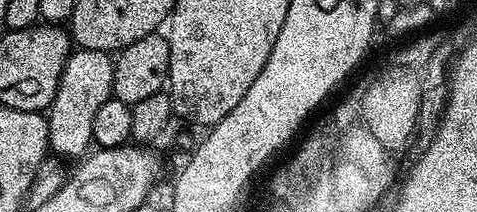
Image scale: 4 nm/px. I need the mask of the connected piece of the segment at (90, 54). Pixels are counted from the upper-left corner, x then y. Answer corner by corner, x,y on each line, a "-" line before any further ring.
71,50
56,89
56,97
50,102
46,115
50,151
55,156
77,160
91,150
92,117
96,117
96,109
100,109
100,105
113,96
114,62
105,51

